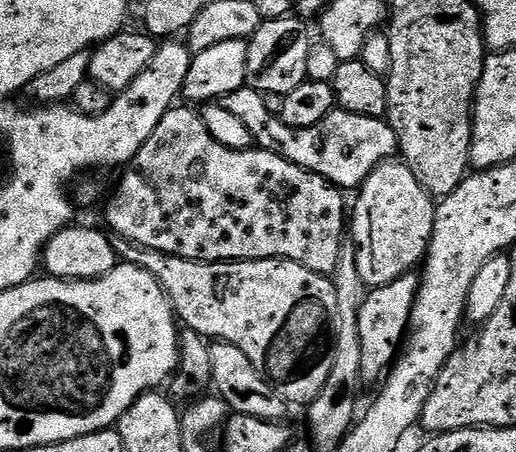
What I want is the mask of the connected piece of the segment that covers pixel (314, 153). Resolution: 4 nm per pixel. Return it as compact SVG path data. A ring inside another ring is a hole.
M248 85L238 88L238 92L230 92L219 99L218 104L248 129L259 149L274 152L294 165L324 177L344 192L359 191L374 168L395 159L398 154L396 133L384 118L354 116L354 112L334 108L318 124L310 128L294 128L287 126L279 114L271 114L263 104L263 94Z

